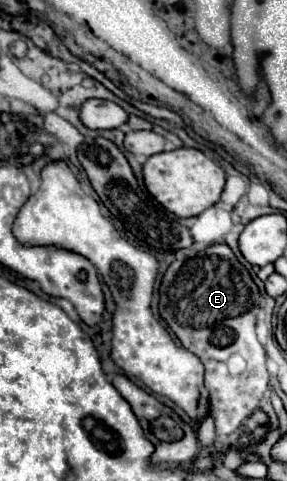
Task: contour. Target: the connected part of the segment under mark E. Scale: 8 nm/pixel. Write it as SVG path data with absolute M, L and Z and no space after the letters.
M215 244L191 258L177 258L169 264L159 288L159 314L181 340L183 348L197 354L205 366L205 388L211 398L211 416L215 418L217 438L215 450L223 450L225 436L247 418L269 388L269 372L265 368L265 348L255 336L255 314L259 310L259 288L249 272L241 266L229 246Z

